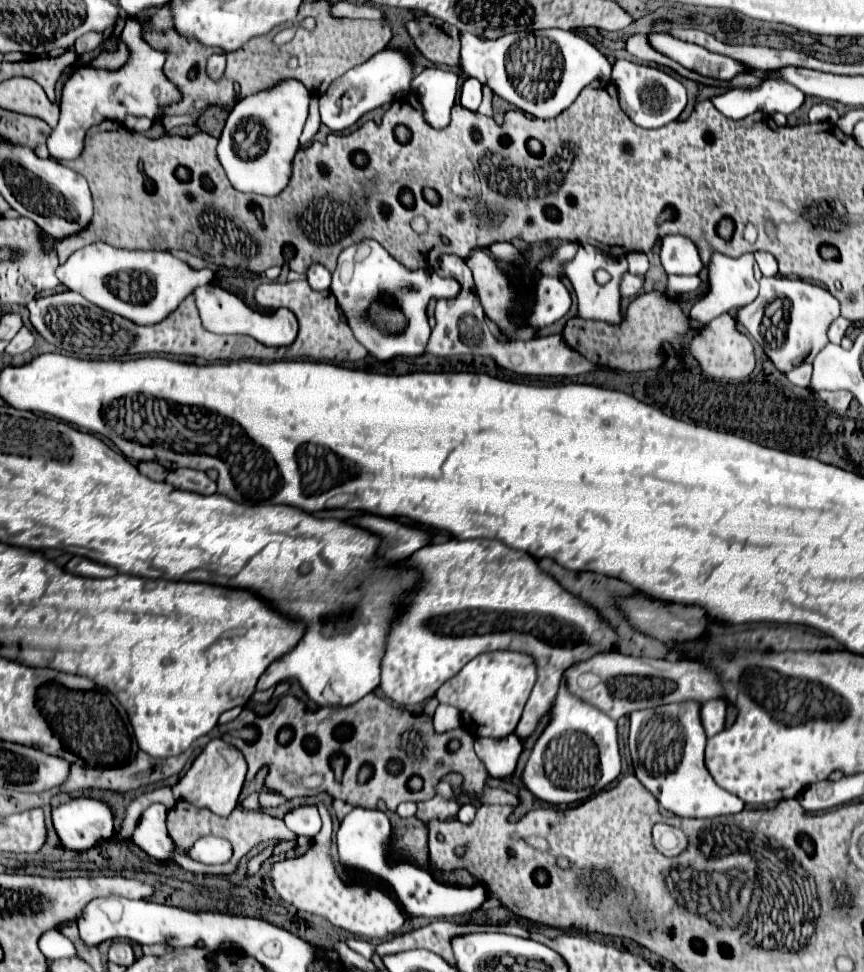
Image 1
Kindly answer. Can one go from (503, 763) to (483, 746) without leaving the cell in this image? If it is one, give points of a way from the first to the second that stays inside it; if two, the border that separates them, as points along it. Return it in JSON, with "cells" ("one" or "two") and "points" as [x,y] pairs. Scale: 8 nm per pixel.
{"cells":"one","points":[[493,756]]}

